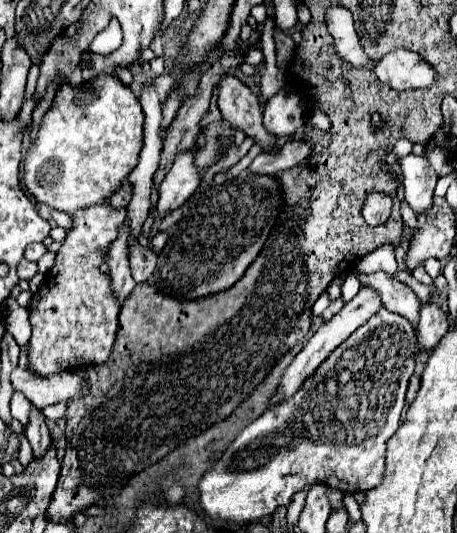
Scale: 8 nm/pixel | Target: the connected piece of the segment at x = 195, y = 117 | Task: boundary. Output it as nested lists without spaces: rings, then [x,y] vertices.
[[[223,55],[223,57],[219,59],[219,63],[215,63],[215,65],[211,67],[211,71],[207,71],[207,73],[201,77],[201,81],[199,81],[199,91],[197,91],[193,97],[189,97],[187,101],[183,101],[185,105],[179,109],[179,113],[177,113],[175,121],[171,123],[171,129],[167,131],[167,137],[165,137],[165,141],[163,141],[163,151],[161,151],[161,165],[159,165],[159,169],[157,169],[155,177],[153,177],[153,181],[155,181],[155,187],[159,187],[159,183],[163,181],[163,177],[167,175],[167,171],[171,169],[171,165],[173,165],[173,161],[175,161],[175,155],[179,155],[183,149],[187,151],[187,149],[191,149],[191,147],[195,145],[195,139],[197,139],[197,135],[199,135],[199,129],[201,129],[201,117],[203,117],[203,115],[207,113],[207,109],[209,109],[211,89],[215,89],[217,81],[219,81],[219,77],[221,77],[223,73],[231,71],[231,69],[233,69],[233,67],[237,67],[239,63],[241,63],[241,55],[239,55],[239,57],[237,57],[237,55]]]

